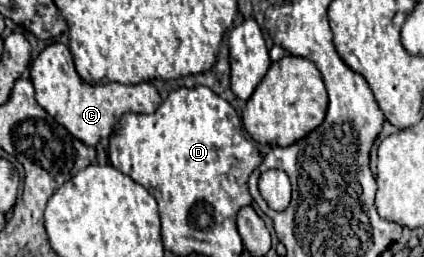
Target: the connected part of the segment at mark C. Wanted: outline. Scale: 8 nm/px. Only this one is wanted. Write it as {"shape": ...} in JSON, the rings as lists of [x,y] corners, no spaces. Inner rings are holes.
{"shape":[[[62,43],[48,45],[30,65],[30,79],[36,89],[36,101],[44,107],[68,133],[80,139],[88,147],[96,147],[98,141],[108,139],[114,125],[126,113],[154,113],[160,105],[160,93],[152,83],[106,83],[106,85],[90,85],[80,79],[74,69],[72,53]]]}

